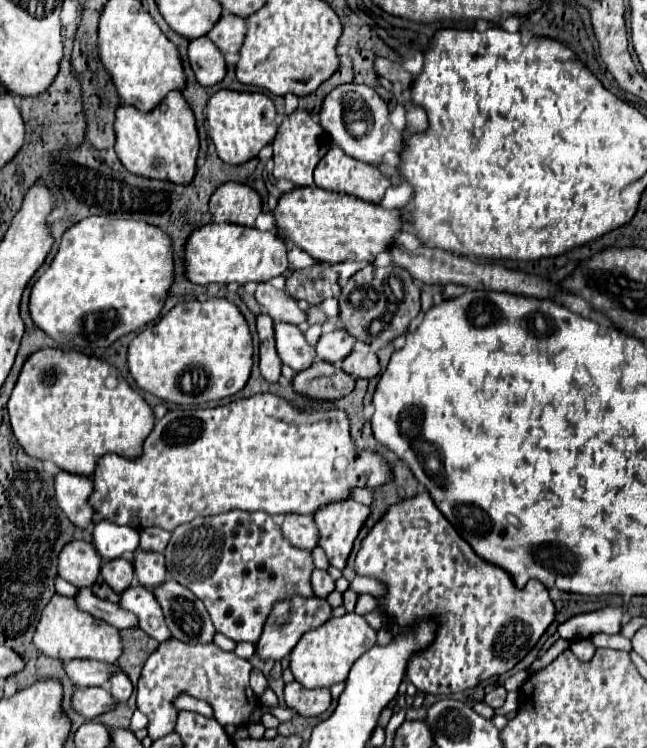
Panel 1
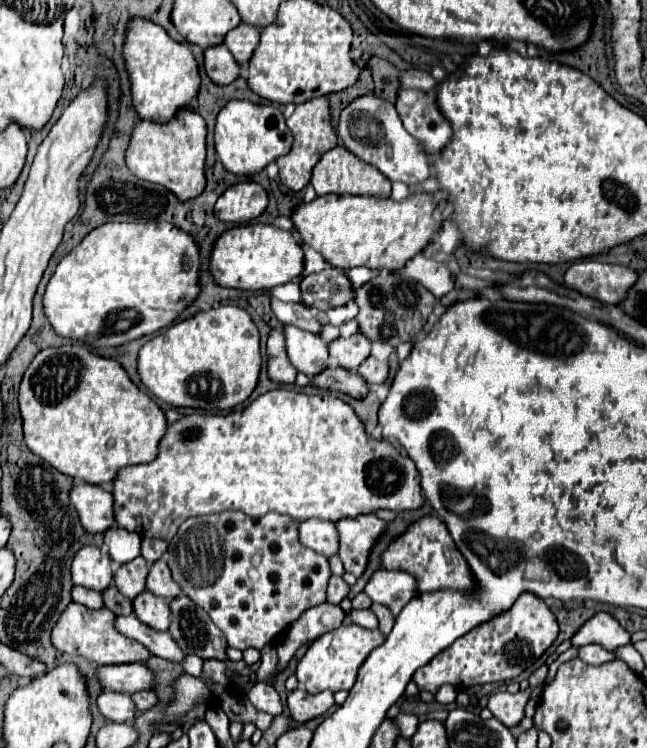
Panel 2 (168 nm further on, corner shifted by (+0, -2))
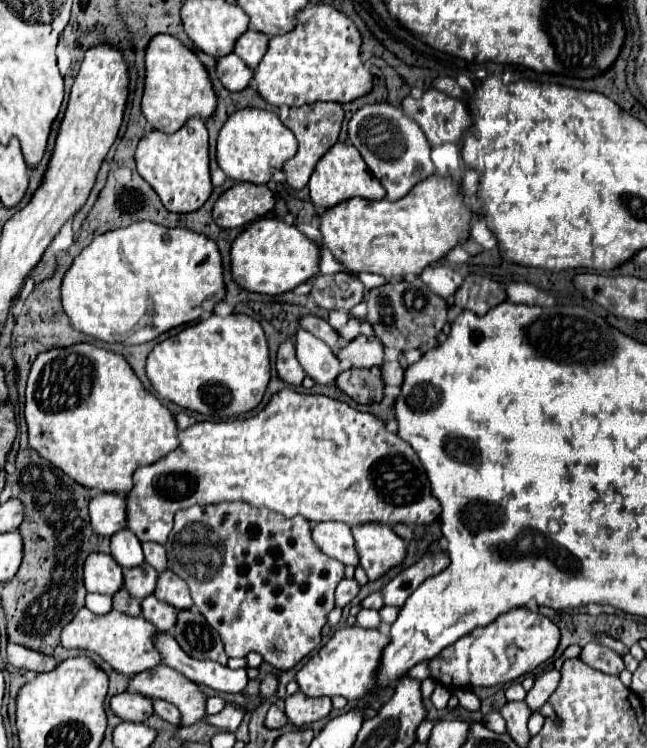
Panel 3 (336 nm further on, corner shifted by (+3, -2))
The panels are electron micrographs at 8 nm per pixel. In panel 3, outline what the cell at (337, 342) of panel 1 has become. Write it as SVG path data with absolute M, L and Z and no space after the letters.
M358 335L350 343L346 343L342 349L338 349L336 357L352 361L355 368L380 367L382 357L384 357L382 349L384 349L382 343L374 335L372 337Z

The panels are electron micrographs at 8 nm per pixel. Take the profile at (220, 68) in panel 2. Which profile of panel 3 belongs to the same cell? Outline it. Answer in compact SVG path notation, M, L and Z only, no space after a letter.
M228 53L216 61L216 75L228 91L242 91L252 79L252 71L234 53Z

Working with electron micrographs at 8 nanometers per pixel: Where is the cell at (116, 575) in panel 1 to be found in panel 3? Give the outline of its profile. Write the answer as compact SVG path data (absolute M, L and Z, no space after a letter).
M142 563L132 569L124 569L124 587L134 599L140 601L154 591L156 575L158 571L154 567L148 567L148 563Z

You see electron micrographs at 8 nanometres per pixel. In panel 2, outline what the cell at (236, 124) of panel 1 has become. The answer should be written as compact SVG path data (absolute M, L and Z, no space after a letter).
M229 101L221 109L221 113L217 115L217 125L215 125L217 157L223 163L223 167L233 175L255 175L255 173L259 173L269 163L273 163L277 157L287 155L291 151L291 145L293 145L293 135L291 135L289 127L285 125L285 117L273 105L255 105L251 101Z

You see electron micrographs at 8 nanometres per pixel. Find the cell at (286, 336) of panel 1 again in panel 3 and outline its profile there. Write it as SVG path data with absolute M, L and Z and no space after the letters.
M304 329L296 331L296 359L306 375L316 383L332 383L340 373L338 359L332 349Z

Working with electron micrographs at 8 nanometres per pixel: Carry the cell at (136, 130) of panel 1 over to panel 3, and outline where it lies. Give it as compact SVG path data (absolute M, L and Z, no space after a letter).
M188 119L176 133L146 133L136 149L138 175L148 181L160 195L164 207L172 213L190 213L204 205L212 193L210 171L208 171L208 131L202 119Z

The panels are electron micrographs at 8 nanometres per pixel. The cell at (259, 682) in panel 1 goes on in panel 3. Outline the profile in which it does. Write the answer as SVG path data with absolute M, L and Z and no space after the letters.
M272 705L272 707L268 709L268 715L266 715L266 727L278 729L278 727L282 727L286 721L288 721L288 717L286 717L284 709L280 709L278 705Z

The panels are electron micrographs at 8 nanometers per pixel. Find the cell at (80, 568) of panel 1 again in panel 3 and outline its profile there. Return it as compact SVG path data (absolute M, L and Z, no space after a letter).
M90 553L84 561L84 585L90 593L114 595L122 587L122 567L106 553Z

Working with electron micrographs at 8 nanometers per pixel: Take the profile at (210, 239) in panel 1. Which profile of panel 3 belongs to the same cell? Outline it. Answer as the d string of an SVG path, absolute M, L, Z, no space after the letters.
M258 219L234 239L230 271L234 281L248 291L266 295L286 293L318 273L318 245L308 241L294 225L278 219Z

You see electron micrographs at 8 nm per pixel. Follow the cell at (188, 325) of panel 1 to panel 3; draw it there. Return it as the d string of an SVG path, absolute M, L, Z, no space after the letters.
M210 315L158 343L146 359L146 375L162 399L220 419L236 417L262 401L270 381L268 343L260 323L248 315Z

